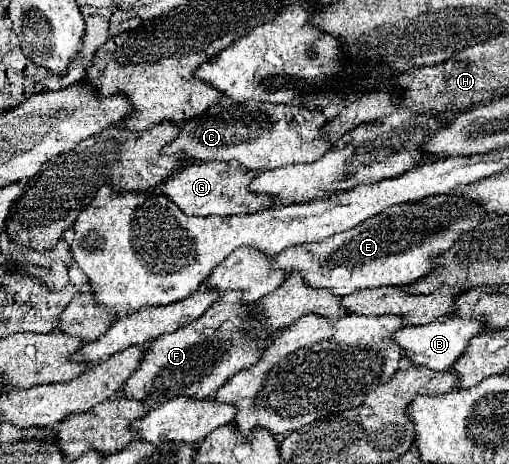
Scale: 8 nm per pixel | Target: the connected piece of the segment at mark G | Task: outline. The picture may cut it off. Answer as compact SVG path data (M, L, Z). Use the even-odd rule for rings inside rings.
M186 163L180 173L170 177L160 191L168 195L186 215L210 216L254 213L260 209L260 199L266 195L250 195L246 191L254 171L238 171L238 167L226 167L226 163Z

